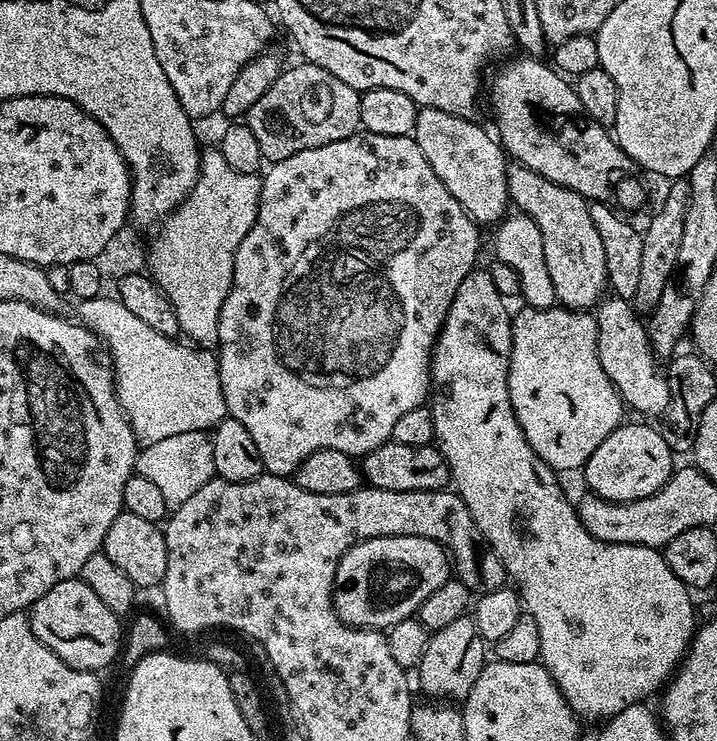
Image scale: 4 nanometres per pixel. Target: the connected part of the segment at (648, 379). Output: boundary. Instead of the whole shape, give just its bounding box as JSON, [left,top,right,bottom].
[594,294,669,415]

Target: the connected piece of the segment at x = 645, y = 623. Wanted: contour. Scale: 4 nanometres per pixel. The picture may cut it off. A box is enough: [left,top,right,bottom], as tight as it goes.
[430,267,698,722]

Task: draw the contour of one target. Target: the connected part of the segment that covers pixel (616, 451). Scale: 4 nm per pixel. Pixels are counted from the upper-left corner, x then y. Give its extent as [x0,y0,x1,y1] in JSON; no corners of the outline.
[582,422,674,502]

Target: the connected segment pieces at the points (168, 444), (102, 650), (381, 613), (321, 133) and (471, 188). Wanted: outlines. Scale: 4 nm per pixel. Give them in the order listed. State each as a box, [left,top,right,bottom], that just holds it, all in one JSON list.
[[135,432,216,510],[27,578,121,673],[332,536,454,630],[246,63,361,162],[412,108,510,226]]

